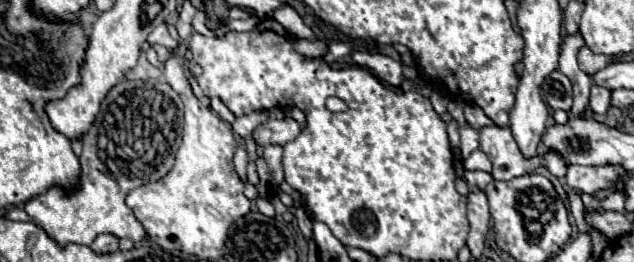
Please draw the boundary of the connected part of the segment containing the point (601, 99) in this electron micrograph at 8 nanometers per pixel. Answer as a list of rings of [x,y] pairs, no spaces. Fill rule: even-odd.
[[[591,87],[589,109],[597,115],[603,115],[609,109],[609,95],[611,95],[611,91],[605,87]]]

